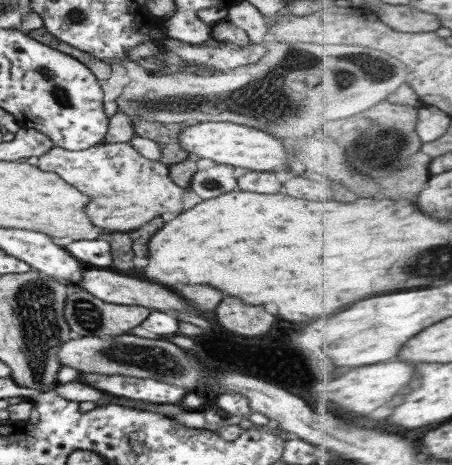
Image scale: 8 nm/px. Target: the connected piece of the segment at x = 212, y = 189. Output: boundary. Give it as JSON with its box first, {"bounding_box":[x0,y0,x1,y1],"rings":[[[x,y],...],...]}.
{"bounding_box":[188,164,237,199],"rings":[[[215,164],[202,171],[196,171],[188,184],[188,189],[195,192],[201,199],[211,199],[221,193],[233,191],[237,187],[232,174],[233,167]]]}

